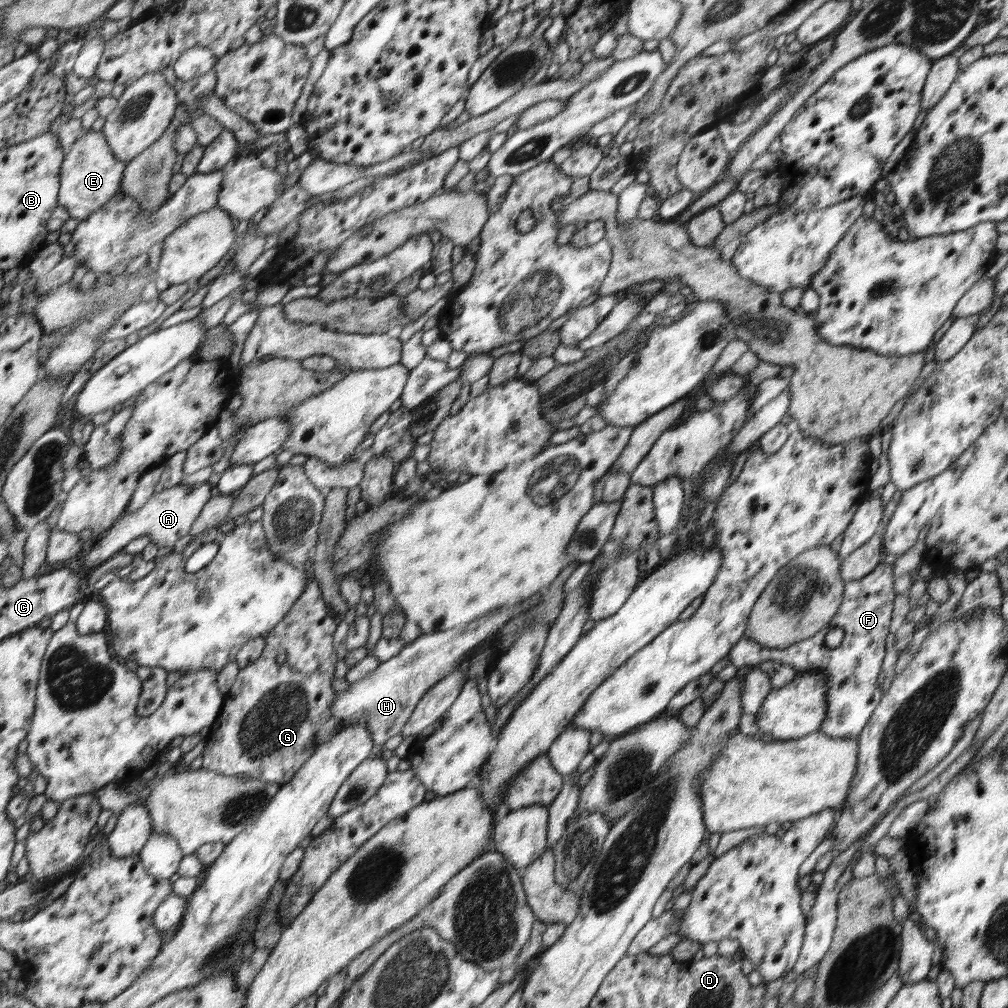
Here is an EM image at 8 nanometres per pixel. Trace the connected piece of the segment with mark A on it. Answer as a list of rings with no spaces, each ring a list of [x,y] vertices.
[[[209,482],[196,486],[178,484],[166,491],[155,492],[152,497],[134,513],[122,514],[115,520],[116,524],[100,537],[89,555],[86,556],[84,568],[98,568],[106,560],[110,560],[112,554],[120,552],[137,536],[148,535],[151,542],[157,544],[159,548],[164,546],[174,546],[177,540],[184,540],[189,534],[191,524],[198,518],[206,502],[212,498],[212,486]]]

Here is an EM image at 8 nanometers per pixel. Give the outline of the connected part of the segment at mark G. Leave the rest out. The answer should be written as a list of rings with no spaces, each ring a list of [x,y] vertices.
[[[311,559],[302,569],[309,576],[305,592],[295,602],[289,614],[264,637],[262,654],[250,666],[240,670],[225,696],[226,706],[221,714],[223,717],[205,741],[201,766],[204,770],[285,785],[300,772],[301,766],[317,750],[318,744],[313,741],[314,734],[332,718],[329,708],[336,692],[331,687],[338,662],[336,654],[332,652],[332,632],[336,630],[336,622],[326,608],[327,603],[321,594],[321,587],[313,578]]]

